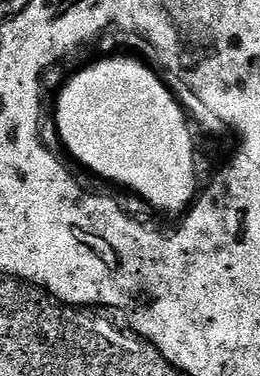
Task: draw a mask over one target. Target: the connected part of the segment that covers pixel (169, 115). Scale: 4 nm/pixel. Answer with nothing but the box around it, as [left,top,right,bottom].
[60,59,193,207]

